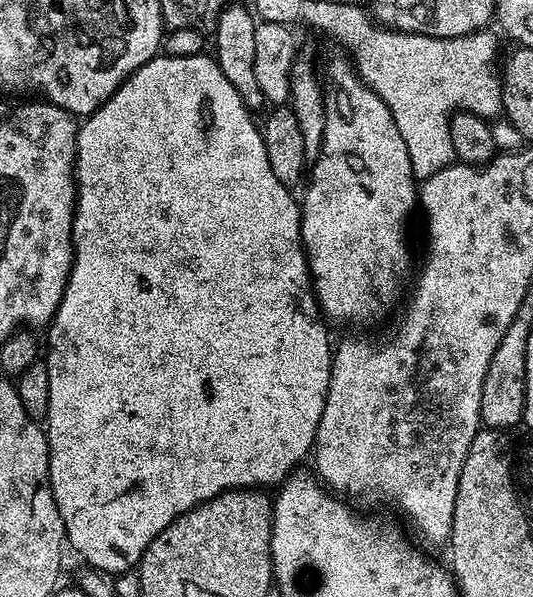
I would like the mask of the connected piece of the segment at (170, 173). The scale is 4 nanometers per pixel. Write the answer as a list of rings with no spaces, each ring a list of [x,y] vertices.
[[[204,53],[195,56],[171,56],[165,54],[152,58],[126,78],[125,83],[111,95],[99,109],[93,111],[80,123],[77,132],[77,165],[75,167],[75,181],[77,183],[77,209],[73,212],[73,267],[67,280],[67,288],[63,292],[63,300],[59,308],[53,313],[53,321],[48,323],[49,355],[43,358],[50,377],[50,400],[47,413],[47,433],[49,436],[49,483],[55,496],[55,504],[59,508],[59,516],[63,516],[65,536],[70,547],[74,546],[83,557],[89,561],[88,565],[97,572],[104,572],[109,576],[118,576],[132,571],[145,555],[145,549],[181,514],[194,510],[201,502],[211,500],[217,494],[226,490],[248,490],[250,488],[280,487],[281,483],[298,469],[301,461],[310,457],[313,441],[323,416],[323,408],[327,400],[329,377],[333,367],[334,347],[329,346],[329,330],[323,317],[321,305],[317,303],[317,296],[313,293],[313,279],[309,276],[309,261],[305,258],[305,249],[301,243],[301,207],[298,199],[293,199],[294,191],[290,187],[279,184],[275,172],[271,172],[271,160],[267,158],[267,148],[264,144],[262,131],[253,123],[254,115],[248,106],[243,104],[239,92],[223,76],[219,64],[212,58],[205,58]]]

